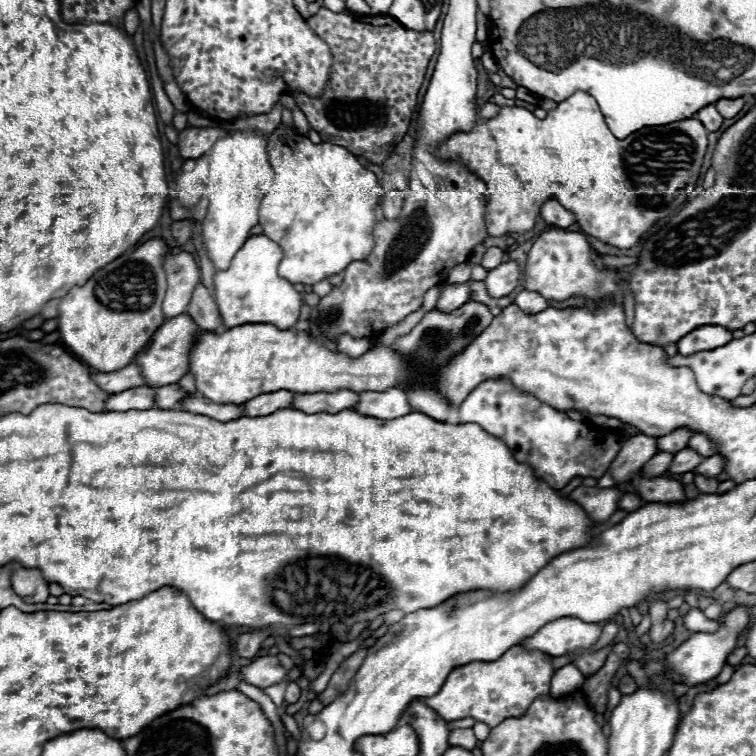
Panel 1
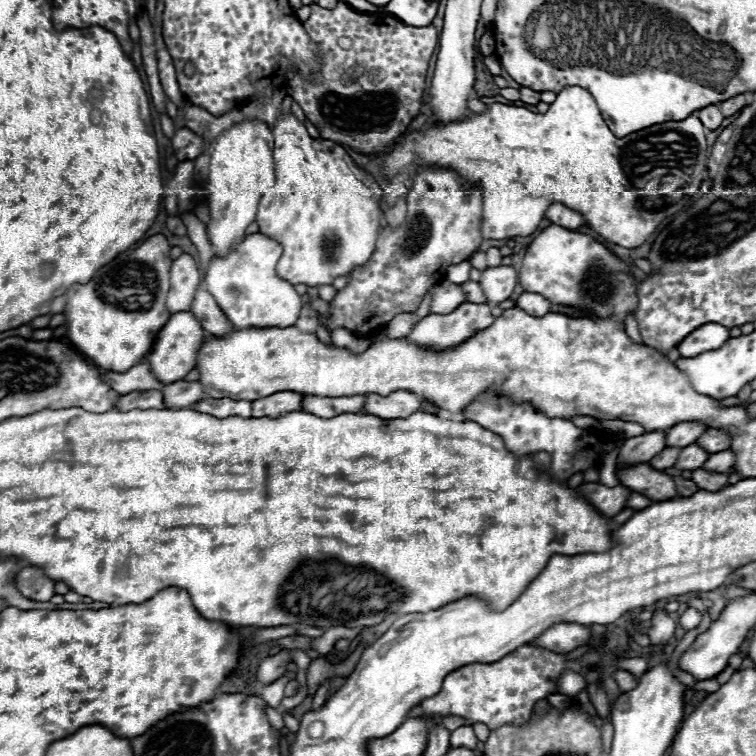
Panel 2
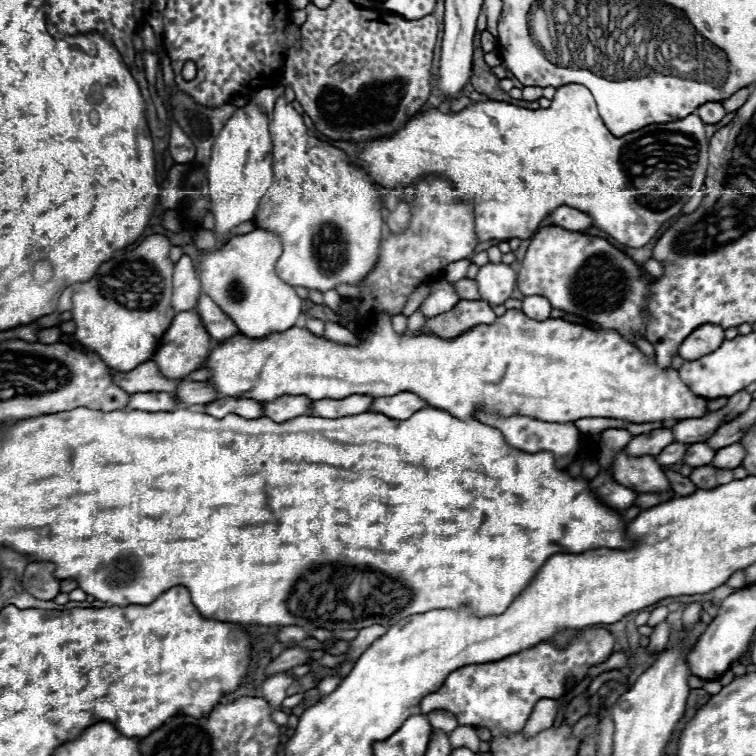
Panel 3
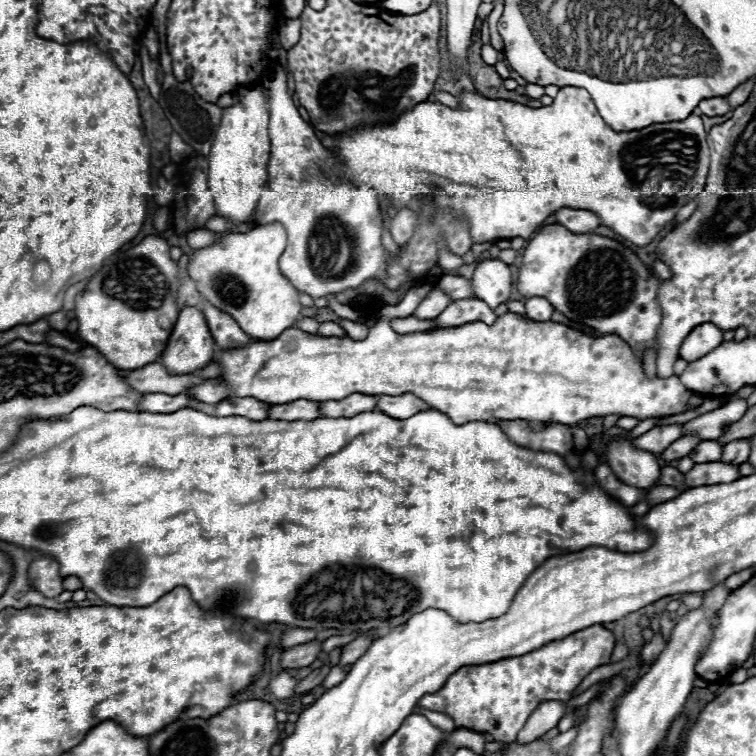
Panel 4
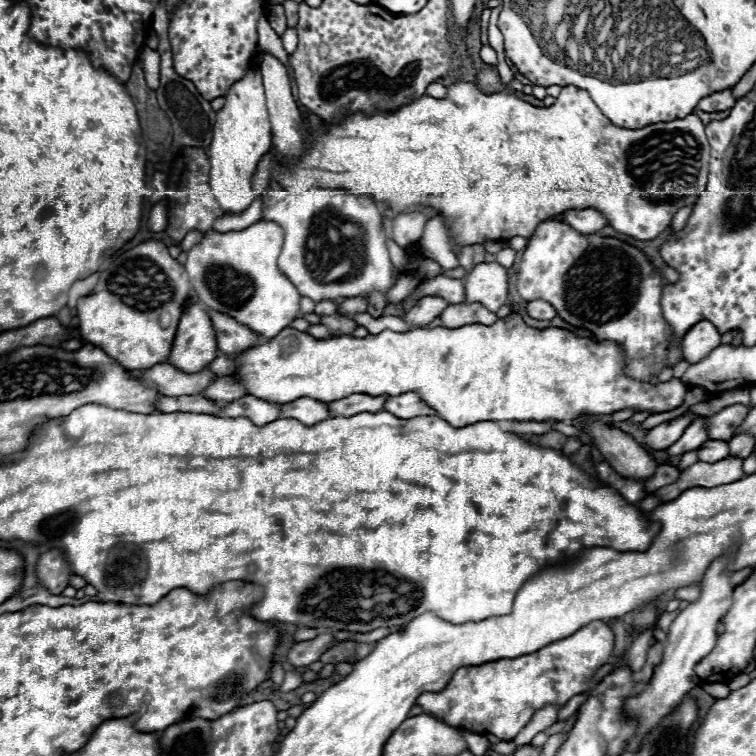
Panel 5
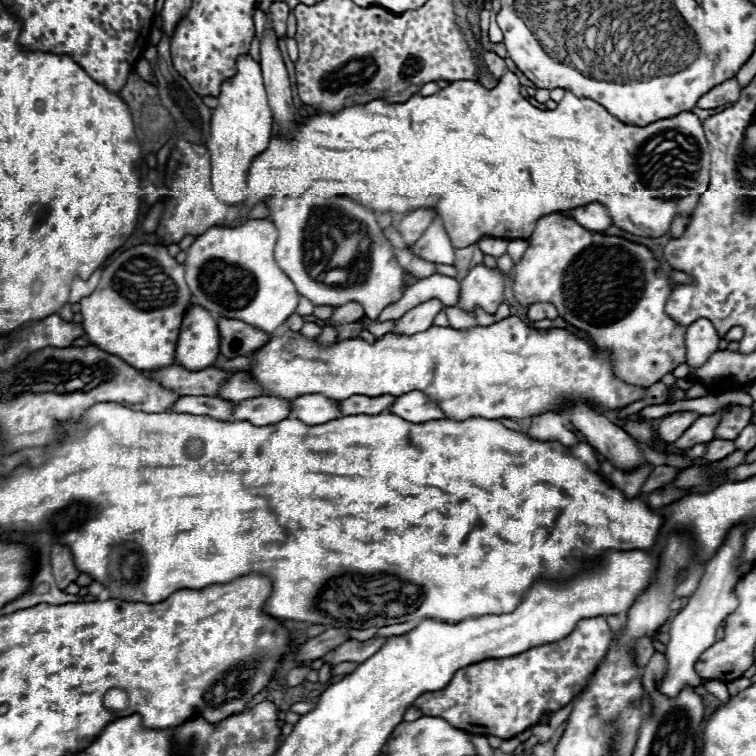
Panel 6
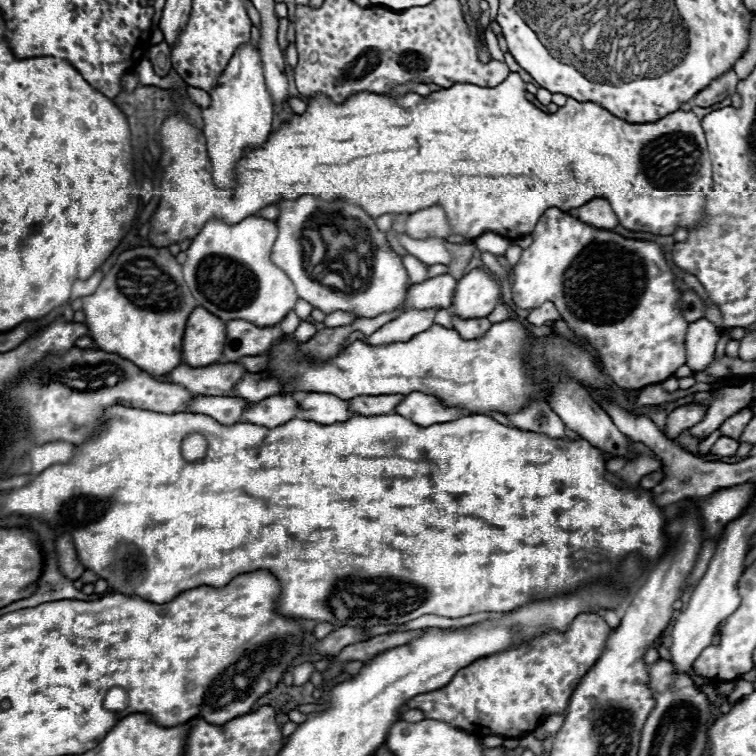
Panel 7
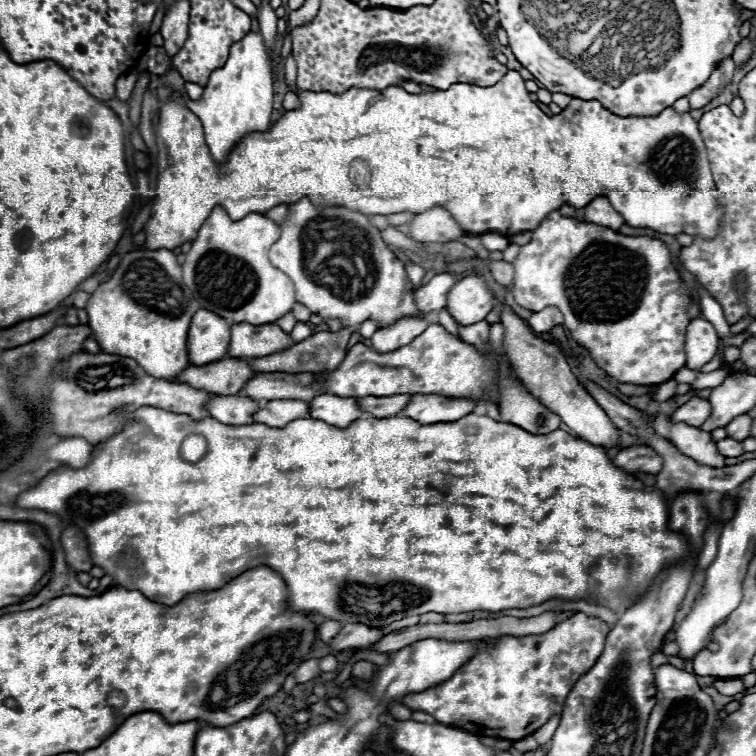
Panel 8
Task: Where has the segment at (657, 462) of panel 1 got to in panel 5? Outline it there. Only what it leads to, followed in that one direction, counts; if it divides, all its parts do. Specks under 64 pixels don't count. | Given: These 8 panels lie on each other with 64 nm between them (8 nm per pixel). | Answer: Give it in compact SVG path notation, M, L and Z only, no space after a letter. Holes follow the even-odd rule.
M696 418L694 424L690 424L686 428L686 432L680 436L680 440L676 440L676 444L672 444L666 454L668 456L682 456L690 450L696 450L700 448L704 442L708 440L708 434L706 434L706 424L702 418Z

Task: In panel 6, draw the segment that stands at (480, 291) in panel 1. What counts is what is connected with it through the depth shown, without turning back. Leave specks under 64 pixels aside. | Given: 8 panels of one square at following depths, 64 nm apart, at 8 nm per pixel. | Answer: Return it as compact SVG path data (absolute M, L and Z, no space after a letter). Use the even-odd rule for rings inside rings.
M442 274L422 278L416 284L412 284L410 288L406 288L402 298L396 304L390 304L388 308L384 308L384 312L378 316L378 320L380 322L398 320L410 308L414 308L426 300L432 300L432 298L440 300L444 306L456 306L460 300L460 282L456 278L442 276Z

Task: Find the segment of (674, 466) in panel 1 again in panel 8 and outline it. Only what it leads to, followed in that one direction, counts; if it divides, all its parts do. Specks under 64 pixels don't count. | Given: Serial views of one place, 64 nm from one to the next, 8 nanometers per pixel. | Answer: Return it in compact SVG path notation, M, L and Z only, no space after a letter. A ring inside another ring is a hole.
M732 438L718 440L716 446L718 446L718 452L722 456L740 456L742 454L742 444L738 440L732 440Z

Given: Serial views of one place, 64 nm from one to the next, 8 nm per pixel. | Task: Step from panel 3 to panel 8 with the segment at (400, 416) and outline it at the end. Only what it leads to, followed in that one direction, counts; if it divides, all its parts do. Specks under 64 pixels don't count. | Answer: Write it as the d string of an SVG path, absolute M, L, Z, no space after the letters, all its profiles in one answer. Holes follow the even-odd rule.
M412 396L408 408L398 412L400 416L418 420L420 424L436 424L436 422L456 422L474 412L474 400L460 398L448 400L444 396Z

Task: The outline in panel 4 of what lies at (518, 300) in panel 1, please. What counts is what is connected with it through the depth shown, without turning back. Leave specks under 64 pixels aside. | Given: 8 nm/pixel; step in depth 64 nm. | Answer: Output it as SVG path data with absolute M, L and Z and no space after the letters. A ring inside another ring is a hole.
M538 296L526 298L524 306L526 306L526 316L532 318L532 320L536 320L536 322L546 322L546 320L550 320L550 316L552 316L552 312L554 312L552 304L550 304L546 298L538 298Z

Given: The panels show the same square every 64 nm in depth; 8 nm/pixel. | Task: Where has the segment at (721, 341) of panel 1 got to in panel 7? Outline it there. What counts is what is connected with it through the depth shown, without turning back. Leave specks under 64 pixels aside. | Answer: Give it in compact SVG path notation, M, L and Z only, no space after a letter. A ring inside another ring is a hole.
M700 318L690 324L690 328L686 332L686 354L688 354L686 364L694 372L704 370L714 360L714 350L716 350L718 338L720 338L720 332L710 320Z

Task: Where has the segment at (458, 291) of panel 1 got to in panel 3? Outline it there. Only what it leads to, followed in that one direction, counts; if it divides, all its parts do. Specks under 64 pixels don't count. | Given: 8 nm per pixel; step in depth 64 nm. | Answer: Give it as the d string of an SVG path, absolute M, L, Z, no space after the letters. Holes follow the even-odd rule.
M440 280L430 286L430 296L424 300L420 310L424 316L444 314L444 312L452 310L458 300L460 300L460 296L456 296L456 290L452 288L452 284L448 284L446 280Z

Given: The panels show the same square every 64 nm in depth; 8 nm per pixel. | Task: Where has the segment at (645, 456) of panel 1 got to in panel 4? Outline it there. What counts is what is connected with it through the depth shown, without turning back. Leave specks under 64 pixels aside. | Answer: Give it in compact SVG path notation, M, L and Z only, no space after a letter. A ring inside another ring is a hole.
M680 424L654 426L654 428L648 430L646 434L638 436L632 444L634 444L638 450L652 452L652 454L660 454L660 452L664 452L672 442L676 442L678 438L680 438Z

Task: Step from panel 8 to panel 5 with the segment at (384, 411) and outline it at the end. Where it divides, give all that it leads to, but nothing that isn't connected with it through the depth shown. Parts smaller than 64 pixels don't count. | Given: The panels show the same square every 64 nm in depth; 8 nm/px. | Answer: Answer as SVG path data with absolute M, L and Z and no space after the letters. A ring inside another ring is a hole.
M348 396L336 400L336 404L326 404L330 416L354 416L360 412L380 412L386 396Z

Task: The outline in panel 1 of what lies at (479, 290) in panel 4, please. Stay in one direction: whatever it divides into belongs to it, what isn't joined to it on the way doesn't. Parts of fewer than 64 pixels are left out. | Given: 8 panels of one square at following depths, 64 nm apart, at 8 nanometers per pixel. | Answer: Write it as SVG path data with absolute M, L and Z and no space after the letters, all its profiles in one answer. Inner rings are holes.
M514 260L502 262L498 268L488 270L488 276L484 280L484 284L488 288L488 294L492 298L508 296L518 286L520 274L522 274L522 270L520 270L518 262L514 262Z

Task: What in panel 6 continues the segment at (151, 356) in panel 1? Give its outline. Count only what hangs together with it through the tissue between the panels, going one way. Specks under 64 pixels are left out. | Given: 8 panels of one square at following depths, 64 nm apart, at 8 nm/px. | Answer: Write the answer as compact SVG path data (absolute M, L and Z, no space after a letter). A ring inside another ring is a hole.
M192 306L184 314L184 324L180 328L180 340L176 346L176 364L198 372L214 364L220 356L220 336L216 318L200 308Z

